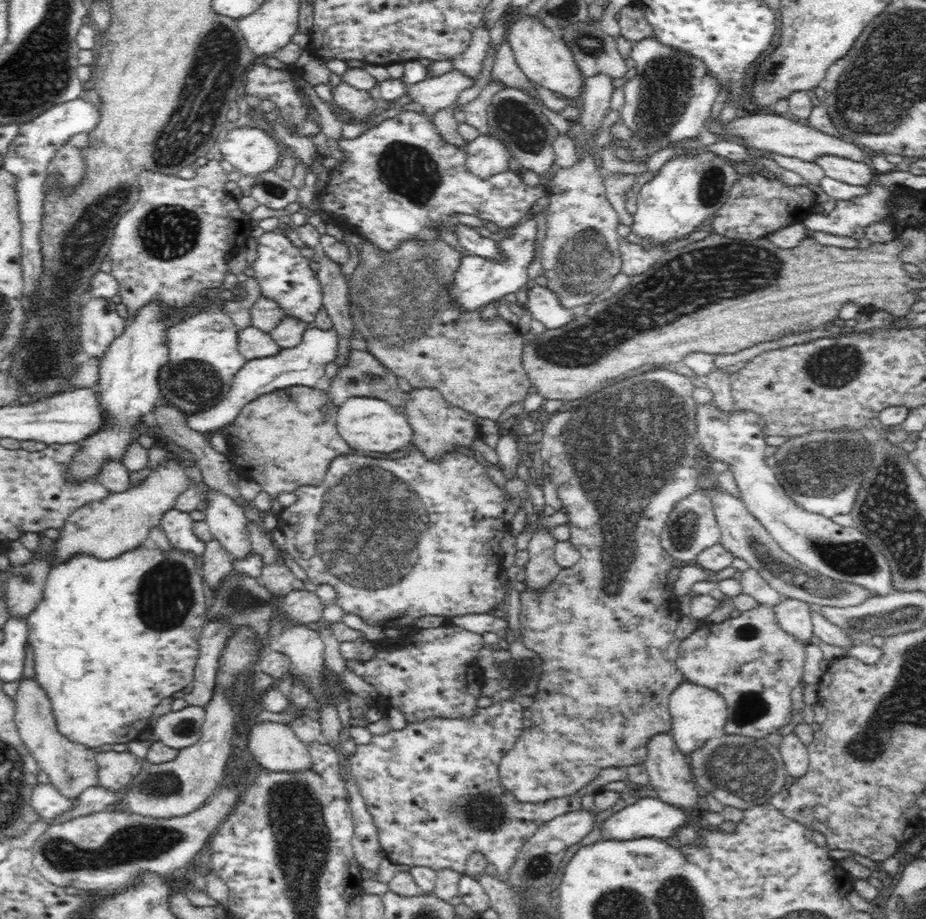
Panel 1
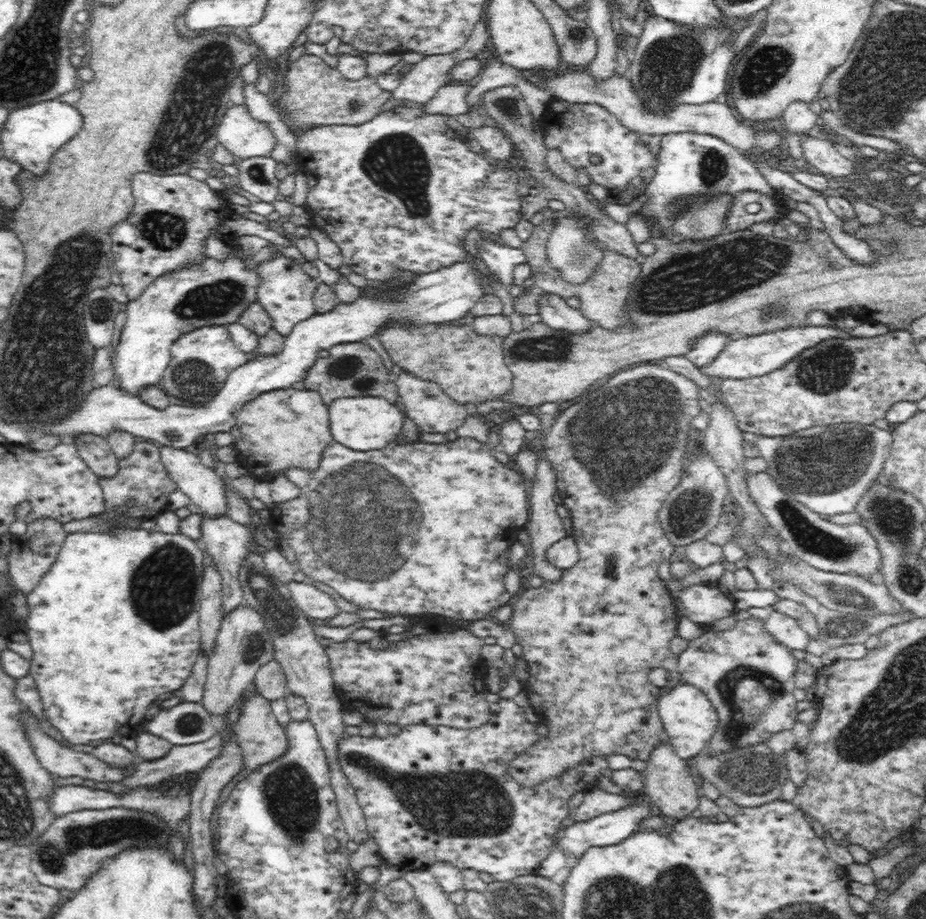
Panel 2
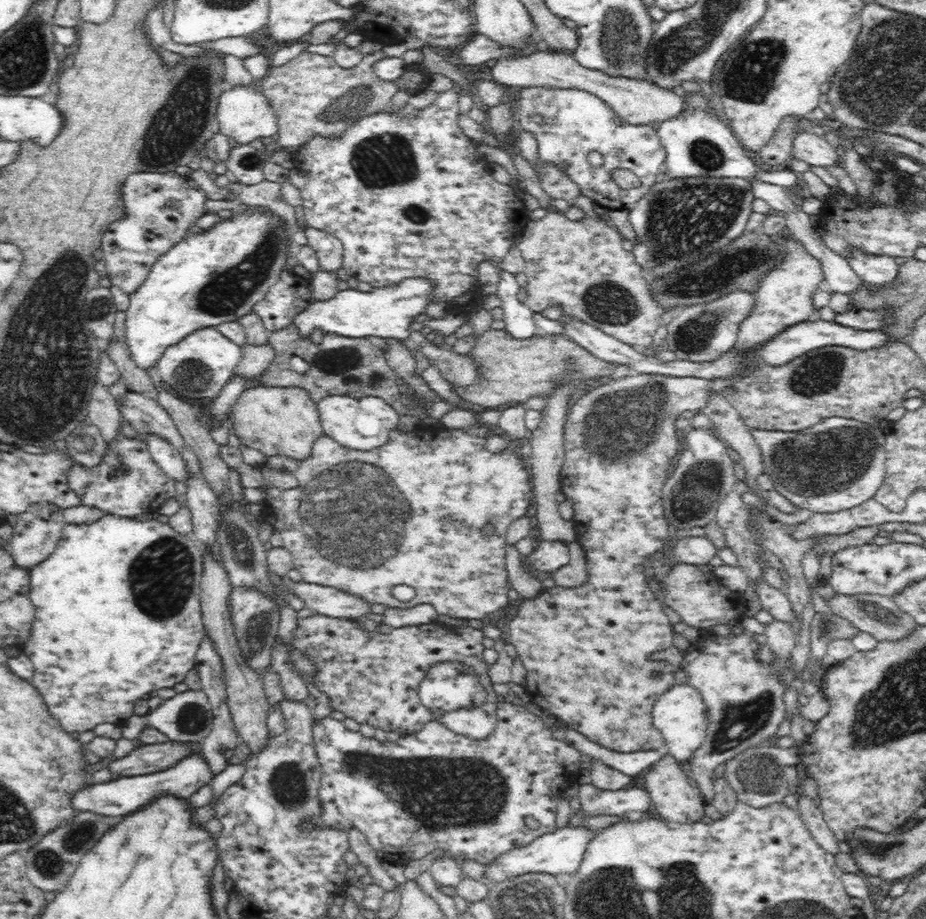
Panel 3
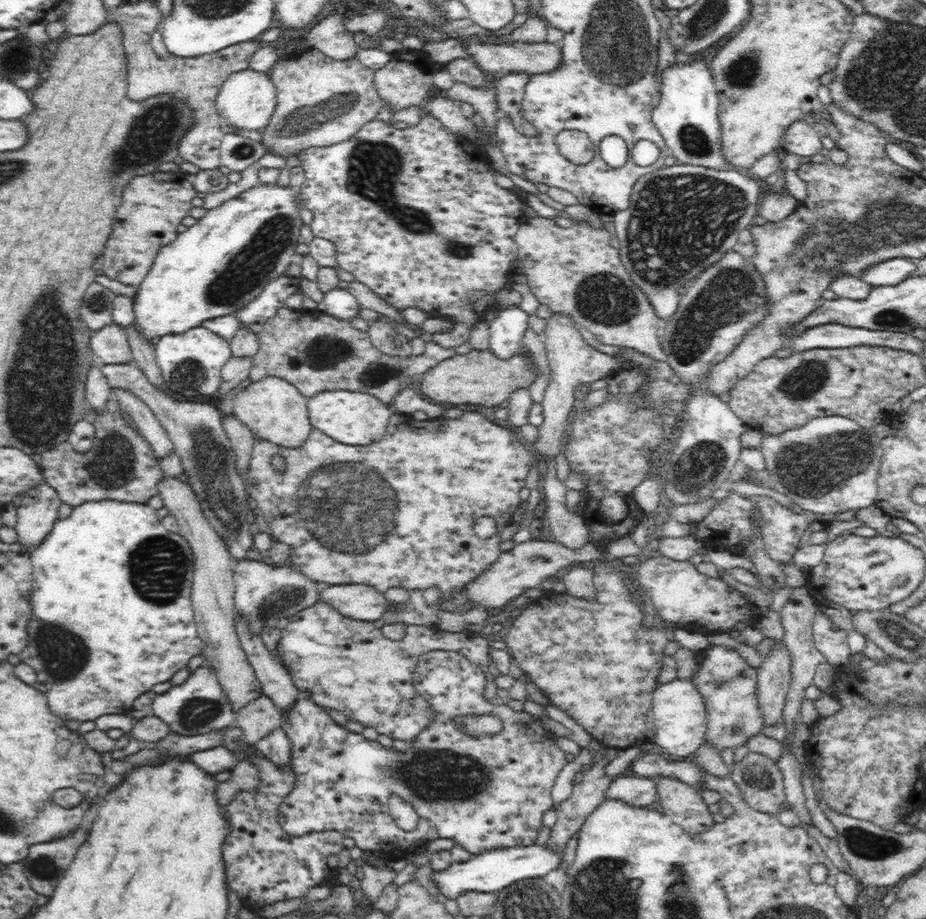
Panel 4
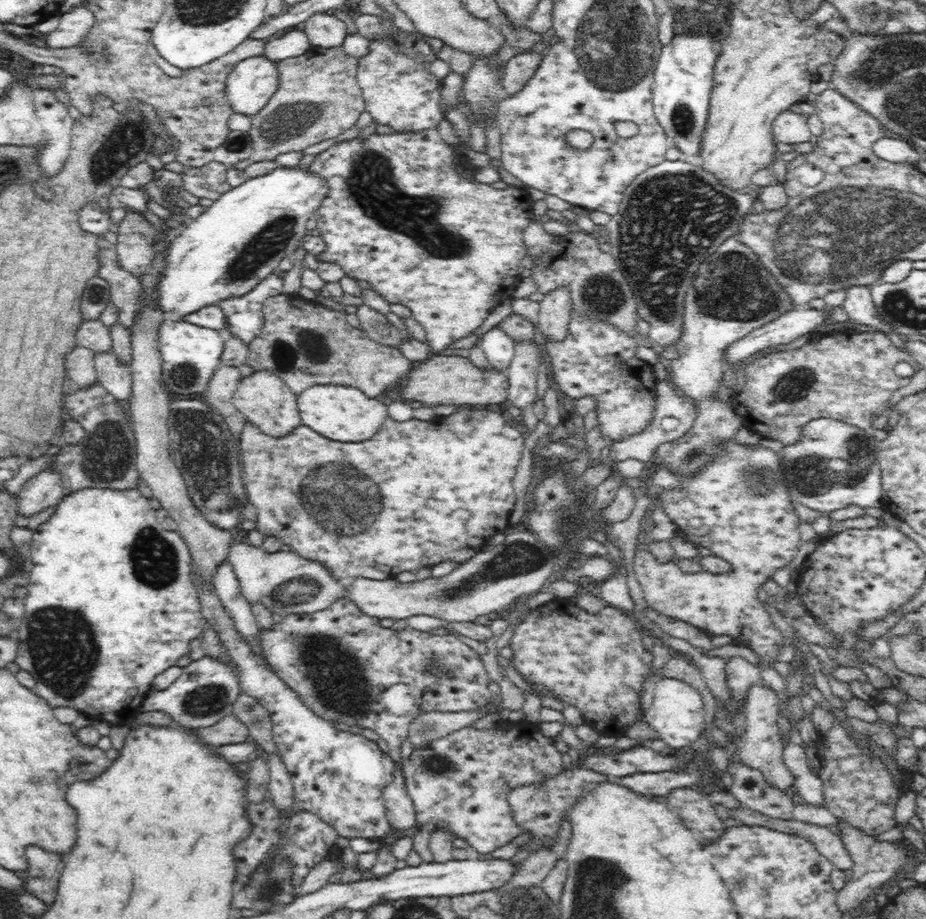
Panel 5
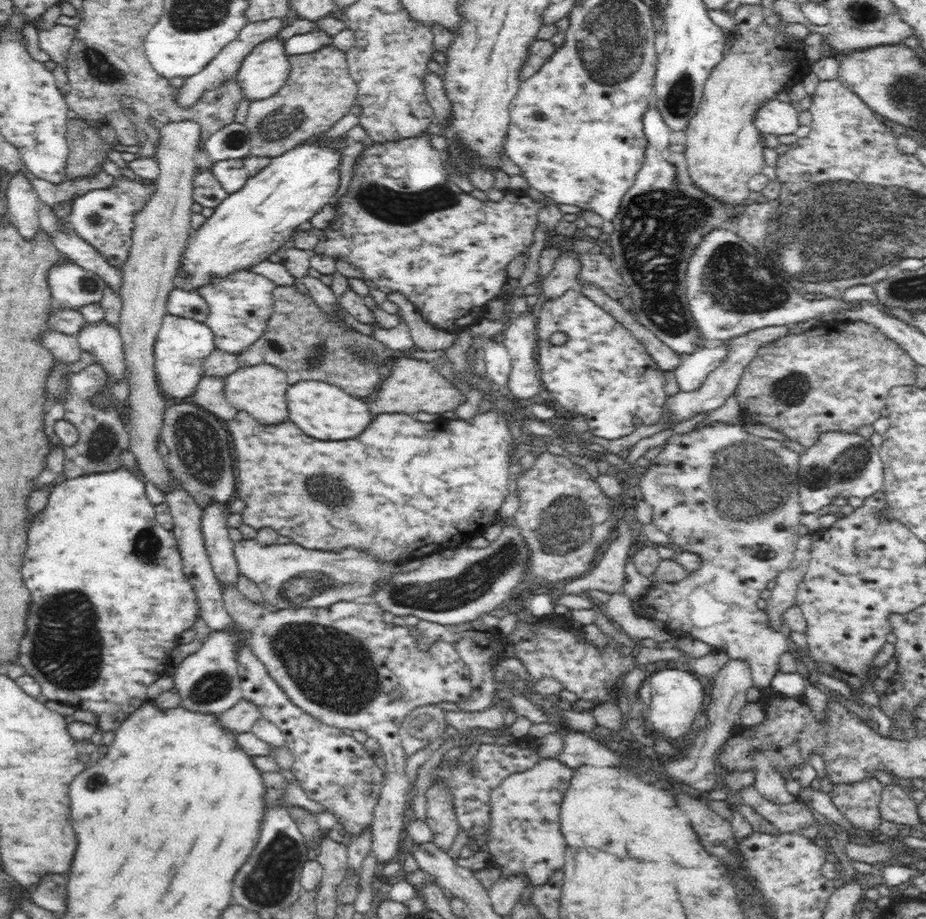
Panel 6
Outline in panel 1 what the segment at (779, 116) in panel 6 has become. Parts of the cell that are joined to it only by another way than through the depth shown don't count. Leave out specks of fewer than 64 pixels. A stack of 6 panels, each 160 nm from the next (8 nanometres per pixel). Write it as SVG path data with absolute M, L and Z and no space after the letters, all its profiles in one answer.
M822 155L814 160L822 167L826 177L833 178L852 186L869 186L872 173L868 162L854 161L836 155Z

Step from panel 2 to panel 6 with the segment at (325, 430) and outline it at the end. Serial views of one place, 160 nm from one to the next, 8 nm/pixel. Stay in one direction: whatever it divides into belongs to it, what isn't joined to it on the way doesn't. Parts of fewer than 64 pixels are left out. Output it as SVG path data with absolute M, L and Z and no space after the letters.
M262 363L256 366L246 365L232 374L226 375L224 390L230 405L238 411L248 412L263 426L276 426L276 424L290 421L285 395L288 385L284 370L271 364Z

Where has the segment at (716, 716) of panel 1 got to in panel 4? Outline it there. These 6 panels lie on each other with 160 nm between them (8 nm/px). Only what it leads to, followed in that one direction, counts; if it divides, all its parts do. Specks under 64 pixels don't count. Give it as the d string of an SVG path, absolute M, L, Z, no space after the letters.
M674 679L659 684L654 690L651 704L655 736L652 742L662 746L668 757L689 756L705 741L708 719L705 702L692 680Z

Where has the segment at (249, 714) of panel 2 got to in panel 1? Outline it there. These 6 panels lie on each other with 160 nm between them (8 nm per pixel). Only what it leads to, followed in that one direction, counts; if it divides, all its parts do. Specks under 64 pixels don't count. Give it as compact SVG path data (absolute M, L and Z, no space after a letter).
M278 721L259 722L249 726L247 748L252 756L265 770L272 772L309 771L311 769L311 754L288 724Z

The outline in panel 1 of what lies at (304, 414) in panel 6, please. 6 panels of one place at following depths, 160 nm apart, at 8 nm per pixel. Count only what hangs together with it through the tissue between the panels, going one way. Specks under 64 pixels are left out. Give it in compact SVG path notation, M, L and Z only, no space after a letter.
M347 398L337 408L336 429L340 437L355 451L393 453L413 444L413 430L402 409L392 407L382 399Z

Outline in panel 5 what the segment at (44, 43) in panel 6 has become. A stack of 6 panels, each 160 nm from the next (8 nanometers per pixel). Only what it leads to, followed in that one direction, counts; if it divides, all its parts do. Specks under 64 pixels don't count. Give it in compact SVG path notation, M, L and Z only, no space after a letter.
M80 4L71 12L60 14L56 31L51 31L46 37L46 46L52 49L67 49L76 46L84 36L88 35L95 18L88 6Z

